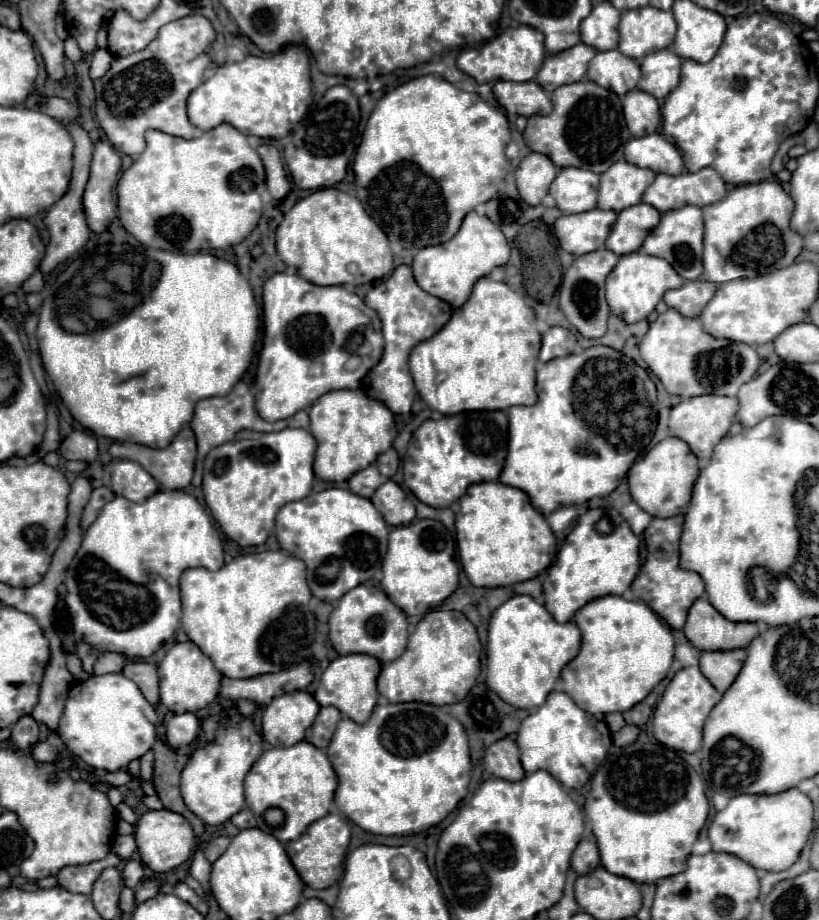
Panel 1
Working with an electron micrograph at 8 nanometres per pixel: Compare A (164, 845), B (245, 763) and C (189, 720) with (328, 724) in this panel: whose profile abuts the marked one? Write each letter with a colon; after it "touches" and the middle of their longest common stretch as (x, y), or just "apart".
A: apart
B: apart
C: apart

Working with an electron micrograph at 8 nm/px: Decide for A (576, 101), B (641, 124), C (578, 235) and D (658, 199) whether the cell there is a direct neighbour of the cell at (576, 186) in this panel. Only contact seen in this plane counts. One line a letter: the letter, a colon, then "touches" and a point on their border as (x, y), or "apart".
A: touches (580, 168)
B: apart
C: touches (580, 212)
D: apart

